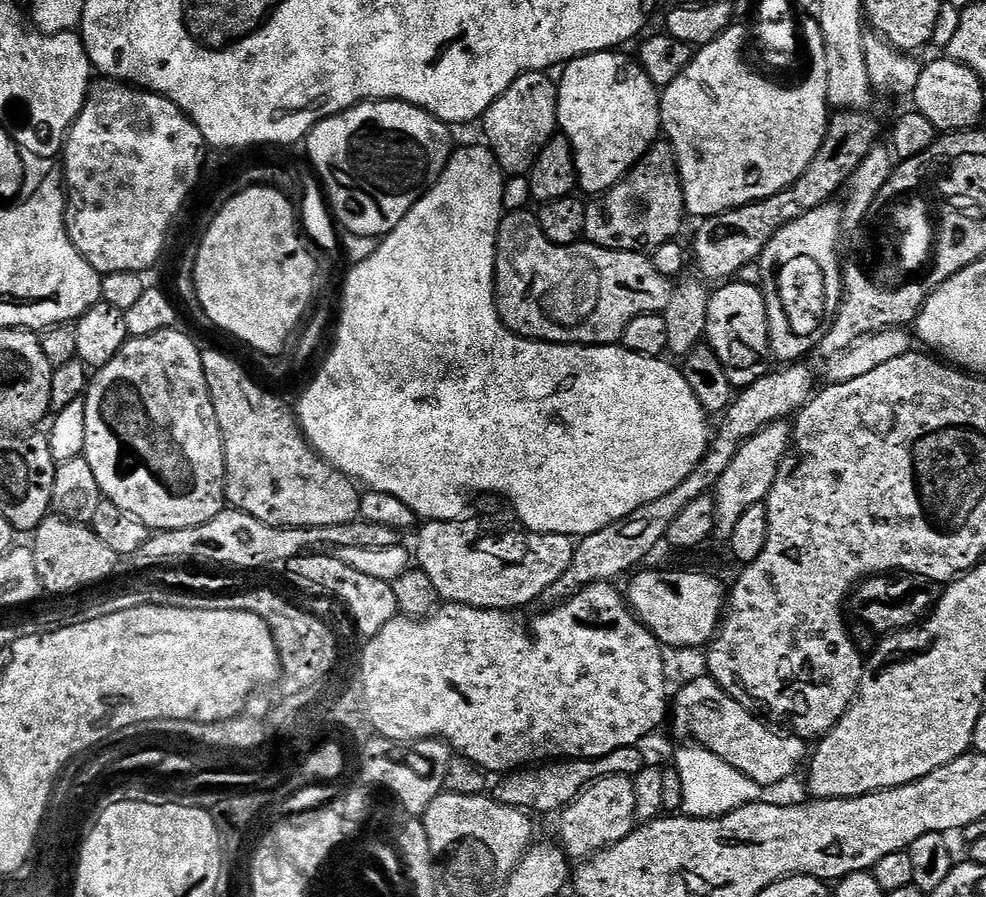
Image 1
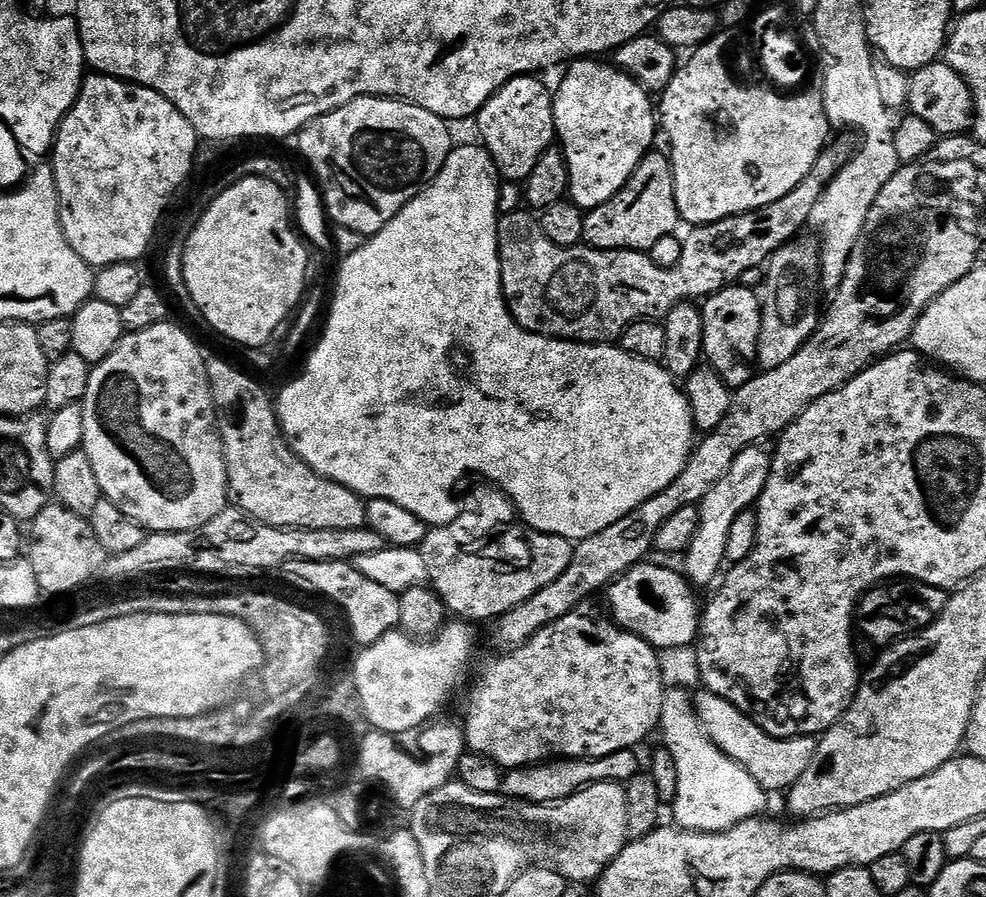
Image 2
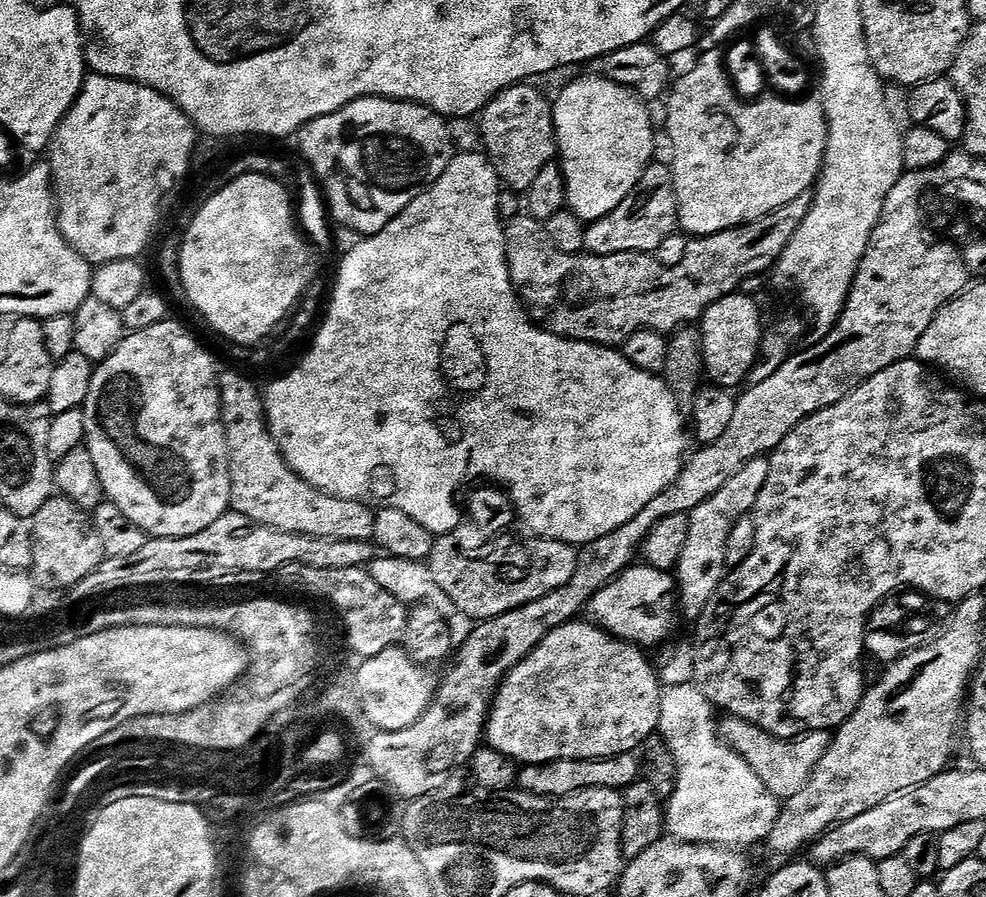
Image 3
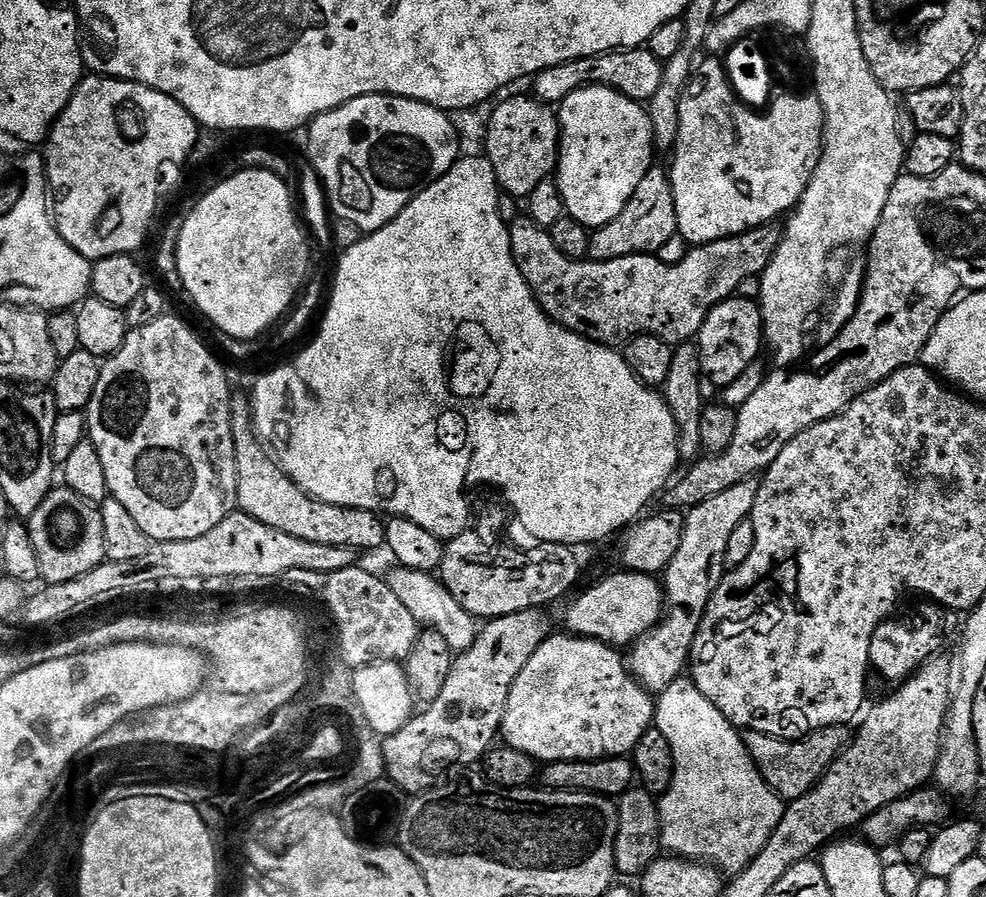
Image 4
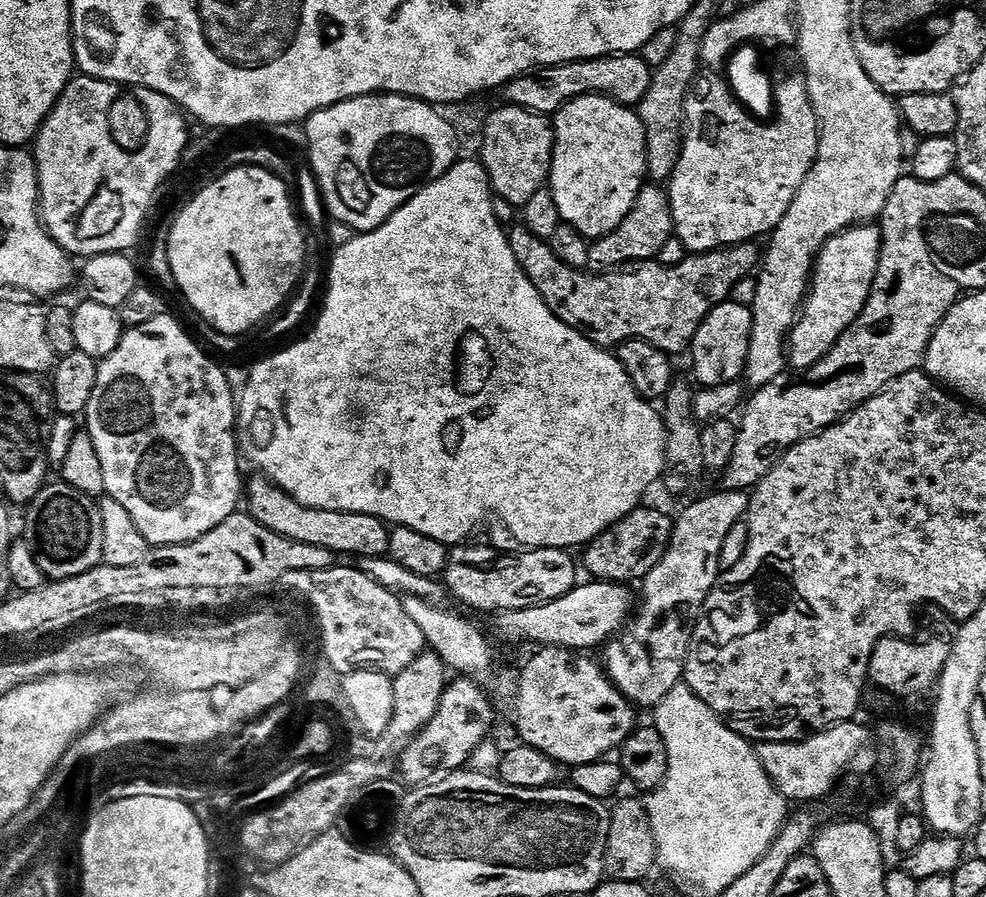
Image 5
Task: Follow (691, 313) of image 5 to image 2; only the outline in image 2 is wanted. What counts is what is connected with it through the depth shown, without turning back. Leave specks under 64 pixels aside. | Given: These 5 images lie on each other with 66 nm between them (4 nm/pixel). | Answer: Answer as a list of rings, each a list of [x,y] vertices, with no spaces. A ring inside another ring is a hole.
[[[833,139],[822,150],[822,154],[818,154],[818,162],[814,162],[814,170],[810,170],[810,174],[806,178],[802,178],[802,182],[798,182],[798,186],[794,186],[794,190],[790,190],[790,194],[786,194],[786,198],[778,198],[778,202],[774,202],[765,208],[759,208],[753,212],[743,212],[737,216],[730,218],[722,218],[713,224],[701,224],[693,227],[689,236],[683,237],[684,249],[682,250],[682,258],[678,262],[676,268],[663,268],[652,261],[648,252],[628,252],[626,249],[603,251],[598,248],[590,248],[587,246],[577,246],[574,248],[563,248],[554,242],[550,242],[550,238],[546,238],[546,234],[542,230],[539,219],[531,211],[521,210],[518,212],[505,212],[500,217],[500,273],[502,274],[502,284],[504,286],[504,299],[508,301],[508,311],[526,330],[530,330],[539,336],[552,336],[556,340],[575,340],[577,344],[610,344],[615,345],[620,339],[620,335],[630,327],[634,322],[639,320],[663,321],[664,317],[669,316],[672,311],[685,302],[700,302],[705,298],[713,296],[716,292],[720,292],[724,288],[733,287],[739,281],[742,274],[746,274],[746,270],[754,270],[755,268],[764,268],[776,255],[776,251],[783,248],[784,245],[791,243],[803,230],[809,227],[812,215],[814,214],[814,206],[822,198],[822,194],[830,186],[830,182],[838,175],[844,167],[850,162],[850,158],[854,154],[854,144],[848,140]]]

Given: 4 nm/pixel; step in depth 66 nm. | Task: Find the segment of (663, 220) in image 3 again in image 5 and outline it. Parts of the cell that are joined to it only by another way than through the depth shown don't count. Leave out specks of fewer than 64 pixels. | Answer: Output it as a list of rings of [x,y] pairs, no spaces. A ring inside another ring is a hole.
[[[663,187],[641,188],[630,214],[610,234],[601,236],[599,240],[590,243],[590,262],[588,268],[599,274],[609,270],[620,270],[637,262],[652,262],[659,257],[662,246],[673,239],[672,204],[668,193]]]

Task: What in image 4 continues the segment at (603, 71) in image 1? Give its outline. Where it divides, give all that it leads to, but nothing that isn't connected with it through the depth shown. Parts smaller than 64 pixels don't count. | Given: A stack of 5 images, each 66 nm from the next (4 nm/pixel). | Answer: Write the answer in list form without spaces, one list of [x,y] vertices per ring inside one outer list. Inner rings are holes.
[[[589,84],[587,88],[574,90],[566,99],[560,101],[558,115],[560,146],[554,165],[554,179],[560,190],[564,211],[589,230],[606,226],[614,222],[618,214],[622,214],[626,202],[630,202],[634,190],[638,190],[638,182],[642,182],[649,168],[653,167],[654,133],[647,107],[641,101],[626,98],[612,88]]]

